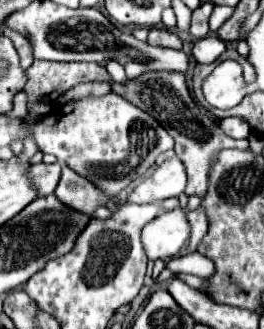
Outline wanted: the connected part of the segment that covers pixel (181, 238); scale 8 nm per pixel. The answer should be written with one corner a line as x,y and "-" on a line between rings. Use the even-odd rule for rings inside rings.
181,208
163,212
141,230
141,244
143,244
145,256
149,260
175,256
187,242
189,234
191,234
191,228
187,218
183,218

